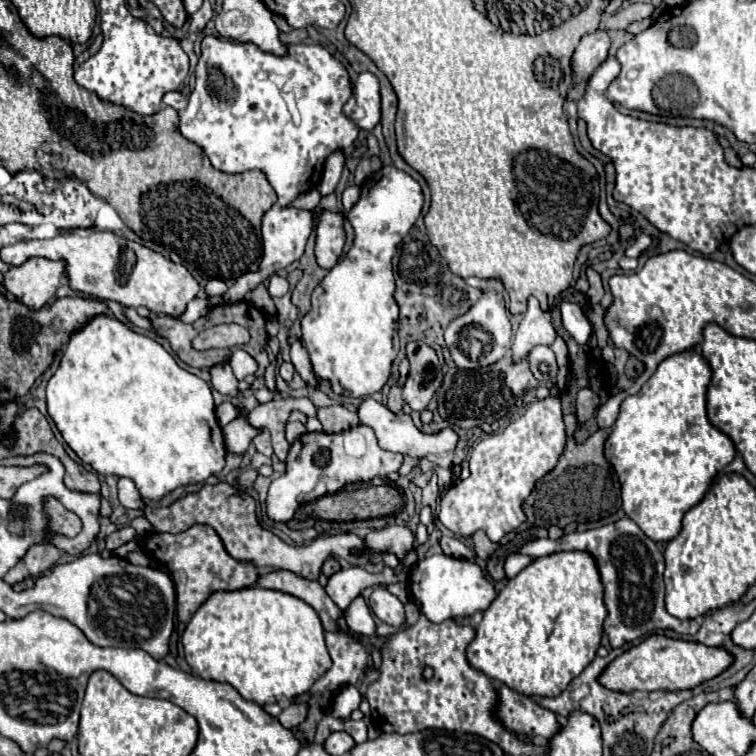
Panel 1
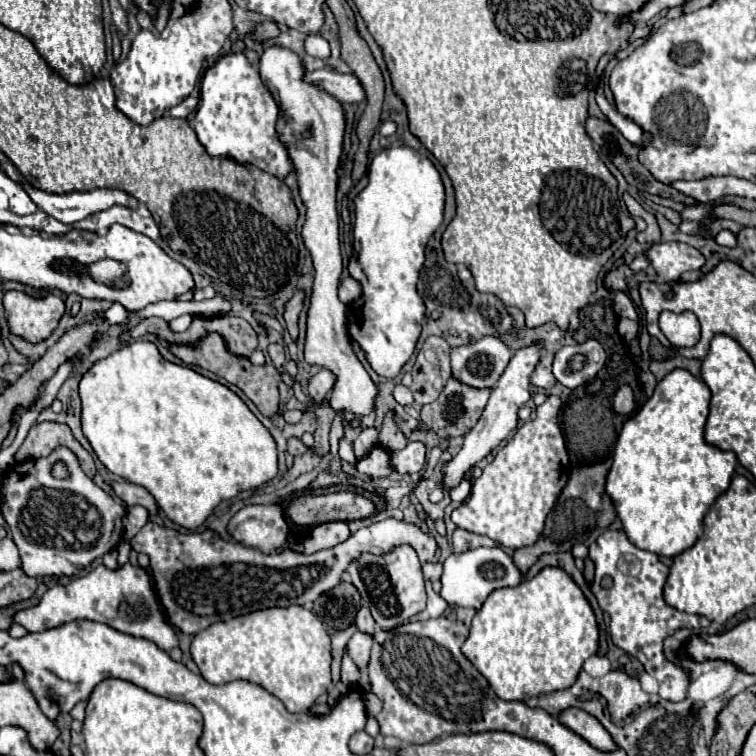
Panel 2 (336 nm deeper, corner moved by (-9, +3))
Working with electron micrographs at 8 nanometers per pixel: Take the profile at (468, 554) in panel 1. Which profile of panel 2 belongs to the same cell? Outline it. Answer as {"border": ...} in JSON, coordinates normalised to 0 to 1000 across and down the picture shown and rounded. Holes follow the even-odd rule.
{"border":[[[603,700],[598,705],[598,724],[601,724],[601,731],[614,731],[619,726],[630,726],[630,724],[656,724],[659,718],[651,716],[648,710],[640,710],[640,708],[630,708],[630,705],[622,705],[622,702],[614,702],[614,700]]]}

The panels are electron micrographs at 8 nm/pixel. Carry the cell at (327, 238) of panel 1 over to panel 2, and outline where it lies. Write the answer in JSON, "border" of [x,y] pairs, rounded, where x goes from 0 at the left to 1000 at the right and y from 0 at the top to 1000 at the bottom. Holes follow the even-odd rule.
{"border":[[[458,364],[458,366],[450,372],[447,388],[450,388],[450,398],[452,398],[455,403],[463,403],[466,398],[471,398],[471,396],[476,393],[479,380],[476,380],[476,374],[474,374],[468,366]]]}

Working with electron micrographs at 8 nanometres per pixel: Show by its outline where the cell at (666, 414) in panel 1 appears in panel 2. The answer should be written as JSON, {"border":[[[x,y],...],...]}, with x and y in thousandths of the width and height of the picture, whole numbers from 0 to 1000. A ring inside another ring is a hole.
{"border":[[[892,488],[868,512],[865,522],[854,536],[833,552],[815,583],[810,620],[802,634],[802,652],[812,665],[815,681],[831,713],[854,729],[873,737],[894,737],[913,726],[929,708],[931,681],[952,652],[966,642],[968,626],[974,620],[974,602],[968,597],[952,597],[931,581],[931,562],[937,554],[939,517],[931,504],[915,499],[907,488]]]}

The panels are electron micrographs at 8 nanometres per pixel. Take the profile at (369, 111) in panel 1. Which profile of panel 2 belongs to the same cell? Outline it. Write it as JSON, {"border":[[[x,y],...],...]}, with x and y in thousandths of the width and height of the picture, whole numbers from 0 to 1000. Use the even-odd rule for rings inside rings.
{"border":[[[423,91],[423,94],[405,94],[402,107],[426,115],[434,126],[447,131],[450,136],[476,136],[484,131],[484,123],[471,99],[455,99],[447,94]]]}

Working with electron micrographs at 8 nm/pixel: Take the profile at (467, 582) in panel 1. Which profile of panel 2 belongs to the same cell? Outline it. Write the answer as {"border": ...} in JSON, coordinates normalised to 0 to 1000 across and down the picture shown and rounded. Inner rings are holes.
{"border":[[[632,724],[616,731],[598,731],[587,742],[585,758],[585,782],[582,787],[598,800],[608,803],[627,803],[635,806],[643,790],[661,776],[683,776],[690,769],[688,753],[683,753],[675,734],[669,734],[661,724]]]}

